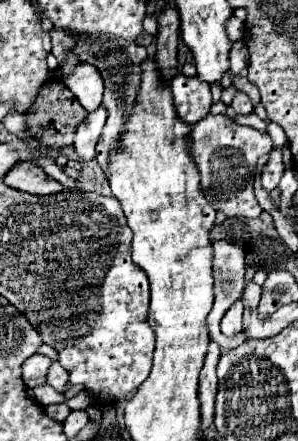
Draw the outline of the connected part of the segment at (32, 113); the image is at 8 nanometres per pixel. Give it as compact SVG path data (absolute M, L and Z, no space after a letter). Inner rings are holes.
M48 82L40 88L36 102L24 114L24 118L26 118L28 134L36 142L40 142L40 146L44 146L44 148L66 148L74 140L74 132L76 132L78 124L82 124L86 120L86 112L80 108L80 102L72 96L72 92L68 88L64 88L62 82Z

